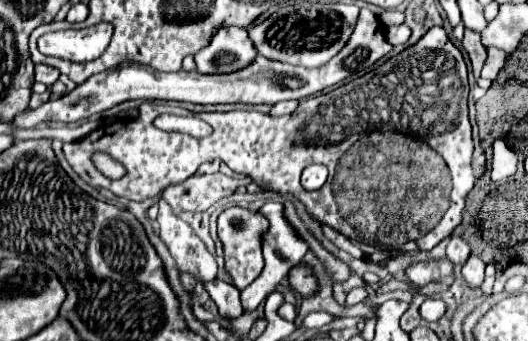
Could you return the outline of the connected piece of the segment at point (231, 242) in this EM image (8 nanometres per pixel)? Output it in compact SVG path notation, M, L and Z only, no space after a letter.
M246 211L246 215L242 215L242 219L234 220L240 220L242 222L241 228L234 229L234 225L230 223L230 231L218 233L218 235L222 235L219 239L223 244L226 271L230 273L234 285L238 289L244 289L246 285L252 283L252 279L263 269L261 247L264 233L268 231L268 221L266 221L266 217L260 211Z

